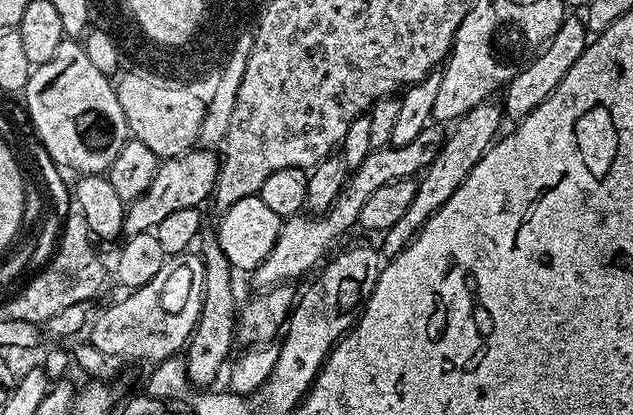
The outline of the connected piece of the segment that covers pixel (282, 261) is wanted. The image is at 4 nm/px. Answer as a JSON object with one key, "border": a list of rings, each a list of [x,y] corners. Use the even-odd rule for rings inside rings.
{"border":[[[429,126],[421,130],[421,134],[417,134],[417,138],[409,142],[409,146],[376,147],[370,151],[361,166],[357,166],[346,177],[346,184],[339,196],[323,215],[300,214],[286,217],[277,242],[269,252],[269,258],[265,258],[265,262],[257,266],[250,275],[249,280],[255,288],[253,290],[260,294],[295,282],[298,276],[305,275],[351,227],[354,229],[358,225],[361,206],[365,206],[365,202],[369,202],[369,198],[373,198],[373,194],[377,194],[381,186],[391,184],[394,180],[409,180],[426,172],[427,167],[437,158],[445,139],[444,129],[435,127],[439,126]]]}

